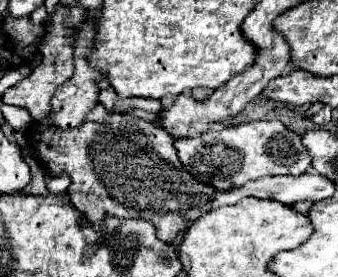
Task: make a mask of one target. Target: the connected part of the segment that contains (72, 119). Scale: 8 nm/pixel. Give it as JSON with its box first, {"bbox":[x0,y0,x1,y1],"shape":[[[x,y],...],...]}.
{"bbox":[48,19,104,129],"shape":[[[86,19],[82,23],[82,29],[78,29],[78,37],[74,37],[74,41],[76,41],[74,43],[74,51],[76,51],[76,55],[74,55],[76,73],[74,73],[74,77],[70,81],[62,83],[56,89],[56,93],[54,93],[52,101],[50,101],[50,107],[52,109],[50,109],[48,123],[54,125],[54,127],[58,127],[58,129],[72,129],[72,127],[80,127],[82,125],[82,121],[86,119],[88,111],[96,105],[96,97],[98,97],[98,91],[100,91],[98,85],[96,85],[96,81],[104,79],[102,73],[94,73],[94,69],[90,69],[90,65],[86,65],[86,53],[90,51],[90,49],[86,49],[86,41],[90,41],[90,21],[92,19]]]}

